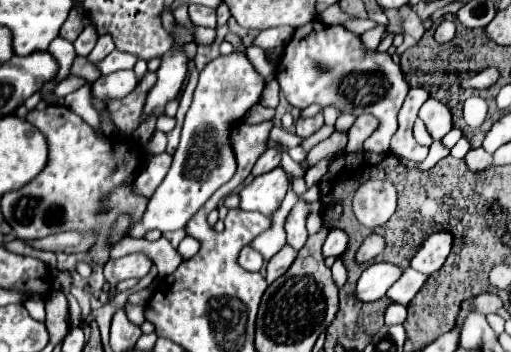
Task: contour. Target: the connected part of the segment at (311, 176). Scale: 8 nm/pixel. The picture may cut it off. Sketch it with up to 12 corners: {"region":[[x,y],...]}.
{"region":[[325,157],[305,173],[307,187],[323,177],[331,157]]}

